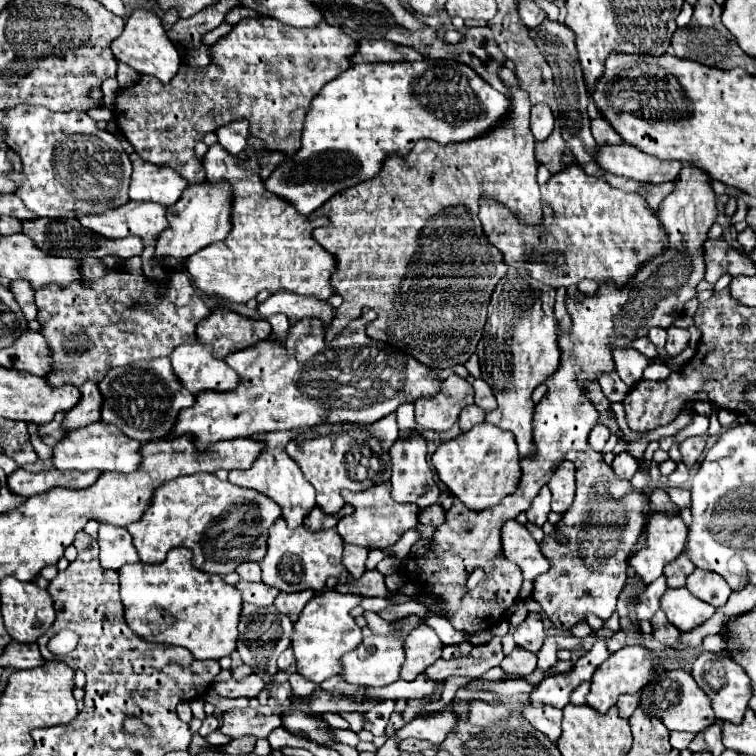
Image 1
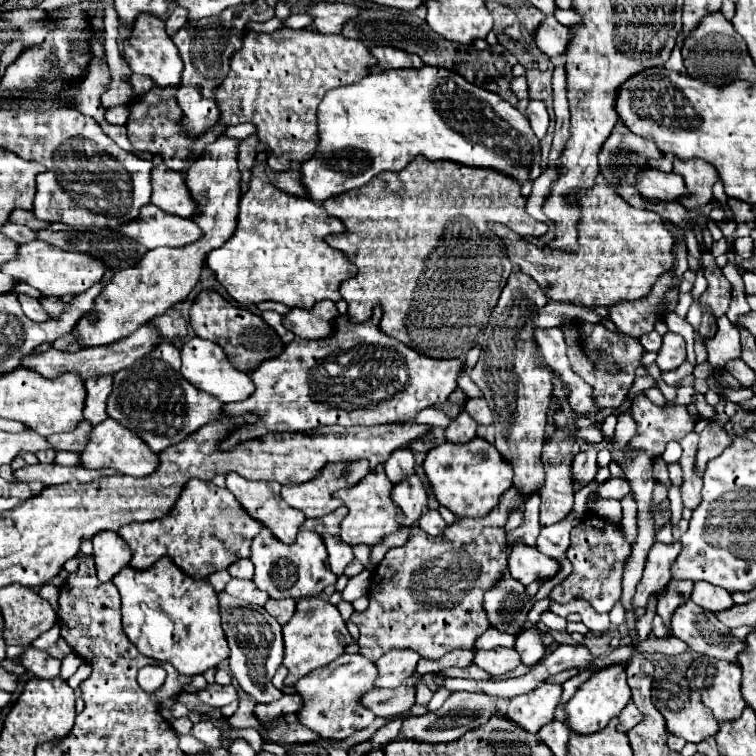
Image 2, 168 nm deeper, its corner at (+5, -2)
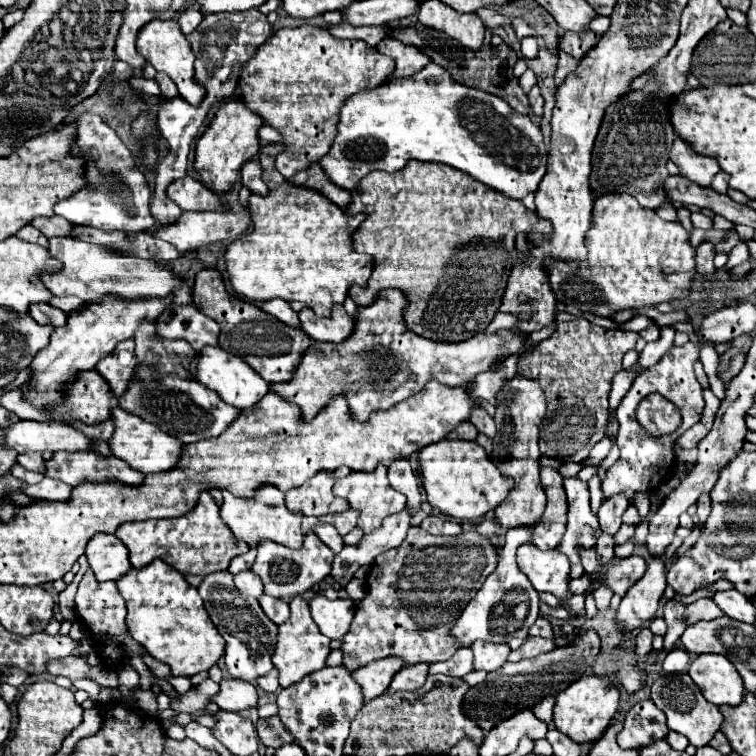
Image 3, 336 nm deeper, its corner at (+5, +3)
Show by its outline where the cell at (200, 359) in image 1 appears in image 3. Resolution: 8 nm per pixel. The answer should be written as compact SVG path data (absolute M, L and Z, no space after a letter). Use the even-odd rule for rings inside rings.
M206 345L206 349L202 349L202 353L198 353L196 379L202 385L206 385L208 389L216 391L226 403L230 403L238 409L254 407L268 393L268 387L266 387L268 383L262 377L258 377L258 373L254 373L254 369L250 369L250 365L246 365L238 355L232 355L218 345Z

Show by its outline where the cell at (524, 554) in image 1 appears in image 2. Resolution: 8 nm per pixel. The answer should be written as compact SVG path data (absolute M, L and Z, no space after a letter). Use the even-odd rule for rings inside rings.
M514 544L510 548L510 556L508 556L508 570L512 574L512 578L518 578L520 582L524 582L526 586L532 582L546 582L552 580L558 570L560 564L544 554L540 554L536 548L524 546L524 544Z

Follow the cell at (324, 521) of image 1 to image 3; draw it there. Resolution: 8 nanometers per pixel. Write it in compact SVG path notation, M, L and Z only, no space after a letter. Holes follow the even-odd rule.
M346 509L342 513L330 513L330 515L322 515L320 521L324 523L332 523L340 535L346 535L348 531L352 531L356 527L356 519L358 519L358 511L356 509Z

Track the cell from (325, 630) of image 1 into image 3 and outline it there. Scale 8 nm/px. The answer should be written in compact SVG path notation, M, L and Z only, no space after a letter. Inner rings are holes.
M294 597L290 601L290 619L278 627L278 641L272 655L272 663L280 671L280 687L290 687L298 683L304 675L326 667L330 651L330 639L322 635L318 625L312 621L308 601L302 597Z

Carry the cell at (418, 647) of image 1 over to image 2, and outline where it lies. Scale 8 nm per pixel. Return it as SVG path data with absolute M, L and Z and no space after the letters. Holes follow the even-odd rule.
M390 650L374 664L378 668L378 678L374 688L398 688L404 678L412 676L418 664L418 654L414 650Z

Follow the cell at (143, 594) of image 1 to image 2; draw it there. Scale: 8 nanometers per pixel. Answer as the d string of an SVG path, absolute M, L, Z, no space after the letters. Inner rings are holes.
M162 558L150 570L122 568L114 584L122 596L124 632L144 656L168 662L184 676L204 674L228 658L230 648L220 626L218 598L208 582L186 578L170 558Z

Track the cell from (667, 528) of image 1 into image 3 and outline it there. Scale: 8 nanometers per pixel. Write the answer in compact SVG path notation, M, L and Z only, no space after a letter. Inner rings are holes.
M648 557L646 565L648 567L644 577L628 589L616 611L620 631L632 631L636 627L644 627L656 615L658 603L666 589L666 559Z

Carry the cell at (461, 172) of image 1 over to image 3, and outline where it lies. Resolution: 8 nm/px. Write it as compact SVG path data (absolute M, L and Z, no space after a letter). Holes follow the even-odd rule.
M408 161L404 169L400 169L398 173L386 173L386 171L372 171L368 173L356 189L352 189L352 201L350 205L344 209L346 215L358 215L358 213L364 213L366 219L362 221L360 229L356 229L356 233L352 235L352 247L356 253L366 253L374 259L374 269L372 269L372 275L370 275L370 281L366 283L366 287L360 287L360 285L352 285L350 287L350 299L356 303L356 305L370 305L370 301L374 301L376 293L380 289L400 289L406 297L406 309L404 309L404 321L406 321L406 327L410 331L414 331L416 335L420 337L426 337L426 339L432 339L432 341L446 341L446 343L458 343L458 341L466 341L474 335L480 335L486 331L486 327L490 325L490 321L494 319L494 315L498 313L498 307L502 305L502 297L504 297L504 291L506 291L506 281L508 281L508 275L510 275L510 269L514 265L514 241L516 241L516 235L518 233L532 233L532 231L538 231L538 233L550 233L552 231L552 225L550 221L538 217L538 213L526 209L522 205L522 201L514 201L510 197L502 197L502 193L494 193L492 189L486 189L486 185L482 185L480 181L474 181L472 177L466 177L466 173L450 167L450 165L438 165L438 163L424 163L424 161ZM472 245L472 251L468 253L462 253L458 251L460 247L468 247Z

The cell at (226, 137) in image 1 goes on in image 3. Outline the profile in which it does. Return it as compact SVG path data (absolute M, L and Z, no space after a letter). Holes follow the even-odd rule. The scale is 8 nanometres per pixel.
M252 159L242 166L240 183L252 193L268 193L268 185L262 181L262 167L257 159Z

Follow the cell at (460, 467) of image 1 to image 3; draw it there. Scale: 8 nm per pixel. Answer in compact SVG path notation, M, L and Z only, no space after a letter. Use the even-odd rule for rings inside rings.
M442 439L432 443L418 453L418 465L428 503L456 521L478 521L484 513L496 509L506 499L512 485L510 477L498 473L492 457L476 441Z

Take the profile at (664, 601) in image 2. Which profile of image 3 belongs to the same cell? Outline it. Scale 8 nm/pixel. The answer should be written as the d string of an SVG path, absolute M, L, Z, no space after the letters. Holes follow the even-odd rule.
M670 601L664 605L664 621L667 625L666 635L664 635L664 649L670 651L674 649L674 645L678 643L680 635L686 629L686 619L684 619L684 611L686 605L682 601Z

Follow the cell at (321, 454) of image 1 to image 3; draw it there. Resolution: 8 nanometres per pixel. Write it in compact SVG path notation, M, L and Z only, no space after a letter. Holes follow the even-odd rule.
M344 467L336 471L316 473L310 481L306 481L306 485L300 485L298 489L290 489L290 493L286 493L286 507L314 517L344 511L350 505L345 499L332 495L332 485L348 473L350 469Z

